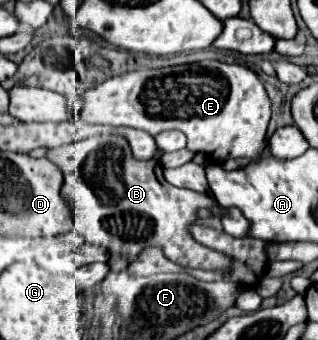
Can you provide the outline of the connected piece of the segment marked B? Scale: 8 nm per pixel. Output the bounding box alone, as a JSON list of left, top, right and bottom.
[45,133,231,271]

